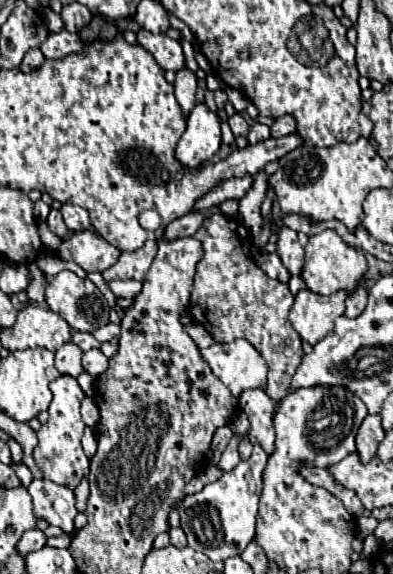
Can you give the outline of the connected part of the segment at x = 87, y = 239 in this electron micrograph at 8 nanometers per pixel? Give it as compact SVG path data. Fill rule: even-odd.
M77 231L69 239L63 239L59 255L67 261L75 261L85 271L103 271L115 263L119 249L111 247L95 231Z

